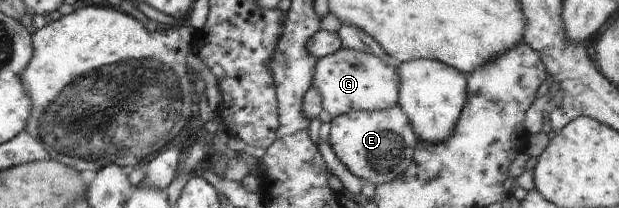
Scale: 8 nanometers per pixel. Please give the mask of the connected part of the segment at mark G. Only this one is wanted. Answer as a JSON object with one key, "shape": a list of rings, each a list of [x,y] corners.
{"shape":[[[338,49],[316,61],[312,85],[322,97],[322,107],[331,117],[351,111],[382,111],[397,104],[400,91],[397,62],[380,59],[372,53],[360,53],[354,49]]]}

